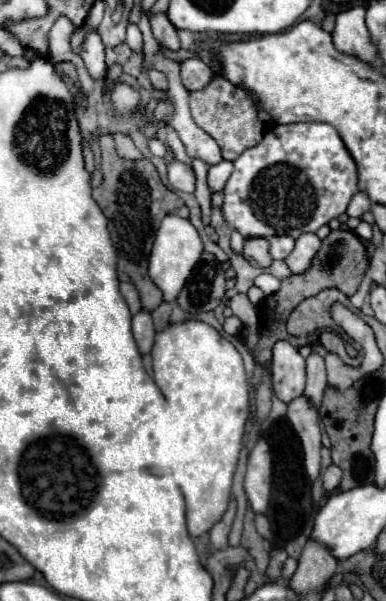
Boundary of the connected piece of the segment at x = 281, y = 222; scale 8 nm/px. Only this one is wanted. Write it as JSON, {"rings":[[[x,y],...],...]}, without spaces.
{"rings":[[[277,124],[265,132],[257,146],[245,150],[235,160],[235,172],[225,184],[223,214],[229,226],[245,238],[271,238],[277,234],[299,238],[303,232],[317,232],[331,218],[341,216],[357,190],[357,164],[331,124]]]}

